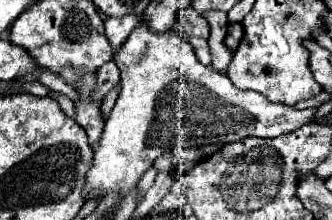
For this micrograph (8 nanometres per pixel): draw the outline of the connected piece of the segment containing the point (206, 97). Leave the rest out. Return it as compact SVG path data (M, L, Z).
M141 24L129 36L127 44L123 44L123 50L115 54L115 62L121 70L121 92L105 122L103 136L95 150L93 166L87 172L87 182L83 188L85 200L99 202L107 194L119 194L121 198L131 194L137 182L141 180L141 176L153 166L155 158L159 158L163 152L169 152L173 148L175 136L179 136L179 144L183 146L203 146L211 142L227 144L227 142L241 140L243 136L275 138L275 136L281 136L281 132L293 132L295 128L313 120L311 110L283 108L283 104L275 104L263 98L263 94L259 92L235 88L225 74L209 66L203 66L197 60L191 44L187 42L185 36L181 36L179 30L169 30L165 34L153 34L145 28L145 24Z

